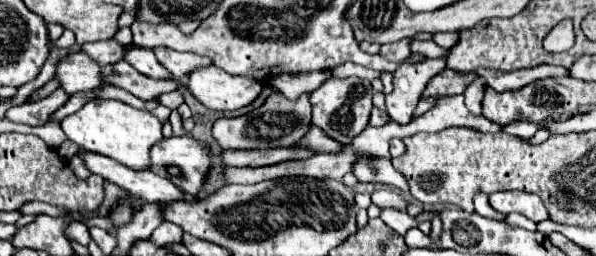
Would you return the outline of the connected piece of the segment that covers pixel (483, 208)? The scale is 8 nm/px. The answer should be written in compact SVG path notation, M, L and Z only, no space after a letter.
M482 191L476 193L476 197L474 197L474 207L476 207L476 213L480 213L482 217L488 217L488 219L506 219L504 213L498 213L496 209L490 207L488 195L482 193Z

